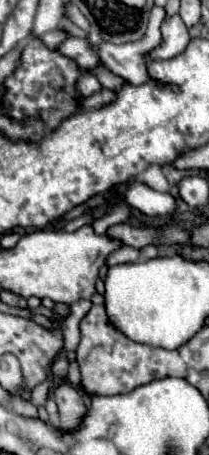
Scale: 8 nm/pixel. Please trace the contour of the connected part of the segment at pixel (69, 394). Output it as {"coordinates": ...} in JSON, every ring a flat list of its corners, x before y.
{"coordinates":[[62,381,52,389,54,401,60,411,60,427,62,429,74,429,78,427,78,421,82,419,82,413,86,413,86,405,82,401,82,395,74,385,68,381]]}

